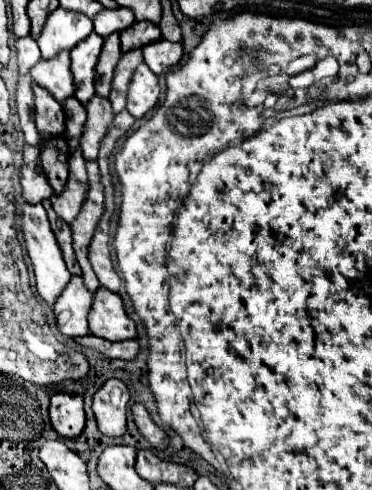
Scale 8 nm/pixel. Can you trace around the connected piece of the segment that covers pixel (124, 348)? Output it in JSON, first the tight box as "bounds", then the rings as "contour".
{"bounds":[76,335,138,359],"contour":[[[86,335],[86,337],[76,337],[76,343],[96,349],[98,353],[106,355],[106,357],[114,357],[114,359],[134,359],[138,355],[138,343],[132,339],[126,341],[106,341],[102,337],[94,337],[94,335]]]}

